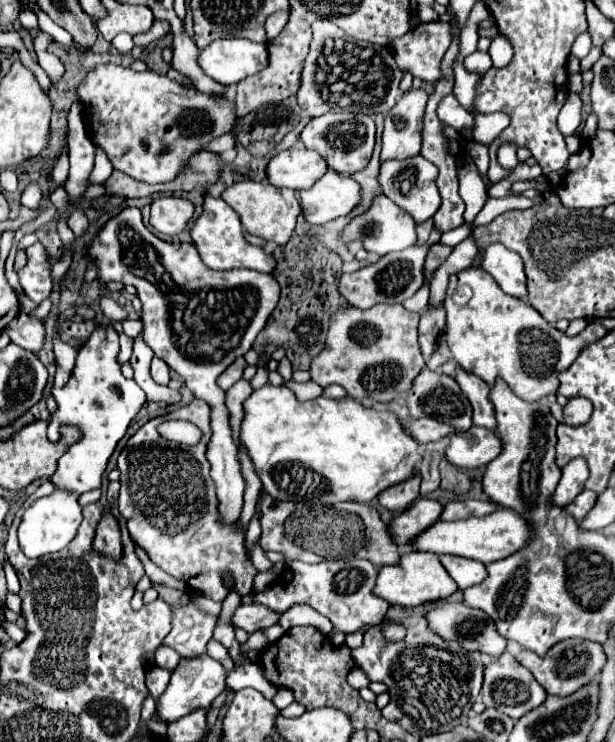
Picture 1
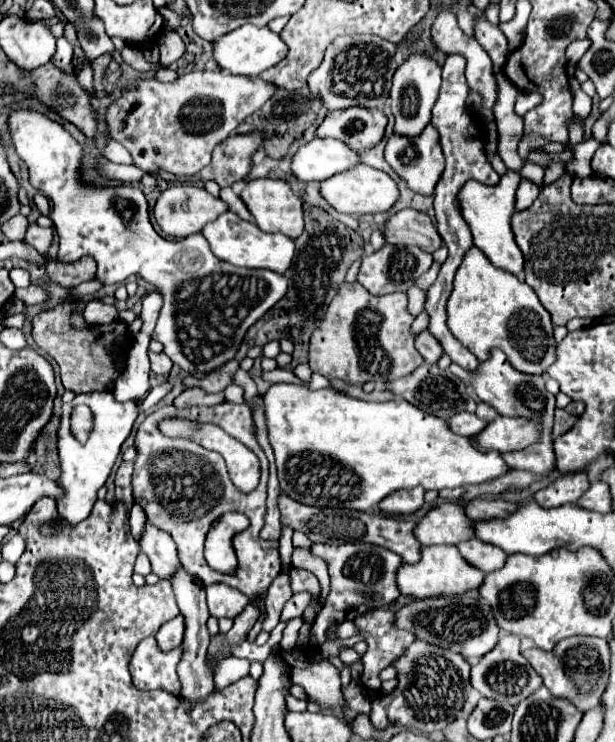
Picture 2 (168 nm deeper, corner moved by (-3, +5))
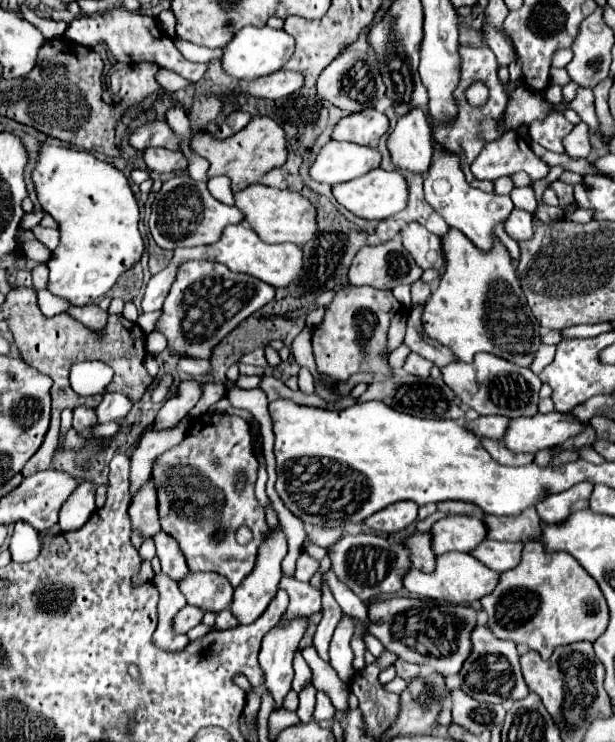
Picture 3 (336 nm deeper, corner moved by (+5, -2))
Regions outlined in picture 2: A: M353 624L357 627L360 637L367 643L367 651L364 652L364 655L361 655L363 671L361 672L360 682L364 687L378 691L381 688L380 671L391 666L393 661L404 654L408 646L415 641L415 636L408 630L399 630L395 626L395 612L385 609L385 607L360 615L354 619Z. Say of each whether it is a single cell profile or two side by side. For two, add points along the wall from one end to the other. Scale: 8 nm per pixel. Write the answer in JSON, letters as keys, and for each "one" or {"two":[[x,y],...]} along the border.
{"A":"one"}

